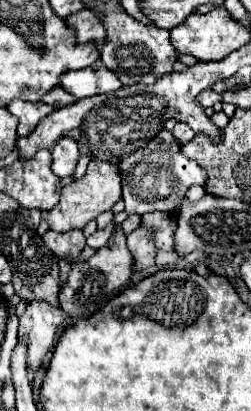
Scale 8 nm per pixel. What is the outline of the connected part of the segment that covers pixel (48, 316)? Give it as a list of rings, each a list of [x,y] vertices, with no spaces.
[[[28,303],[24,315],[20,317],[18,341],[28,345],[28,371],[36,375],[50,347],[54,347],[56,331],[66,323],[62,309],[48,303]]]

